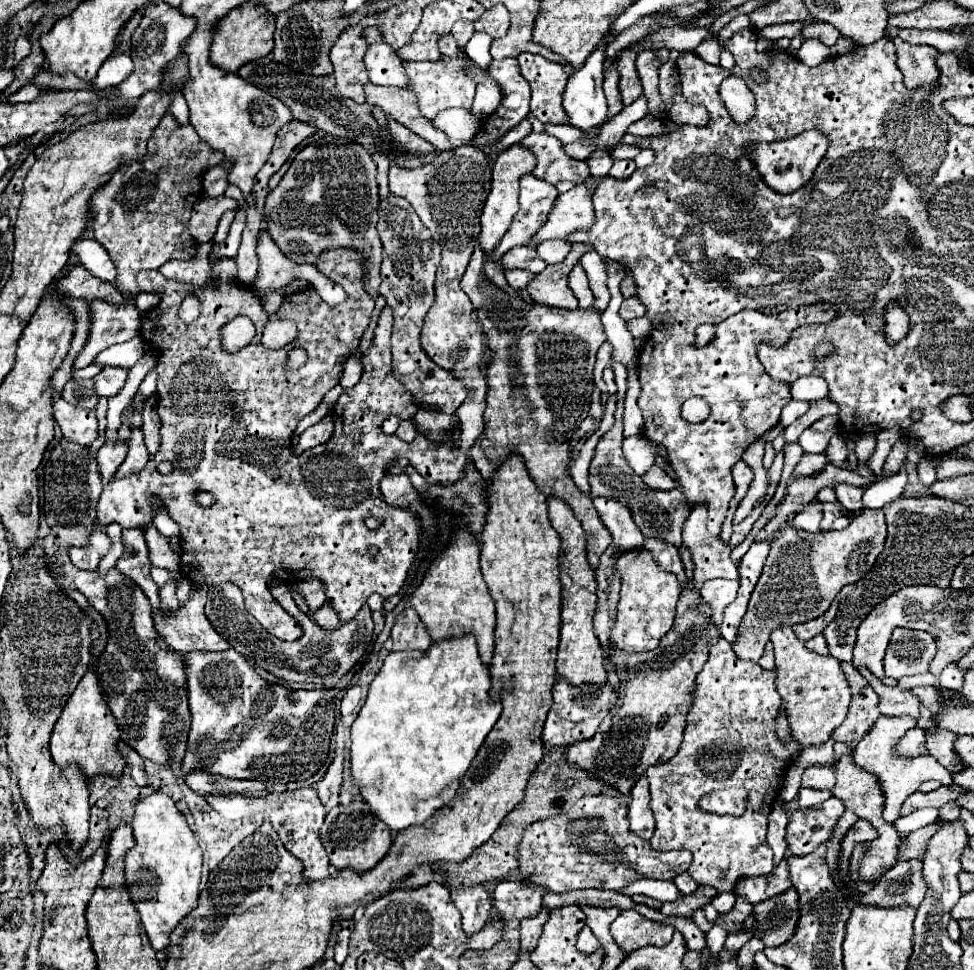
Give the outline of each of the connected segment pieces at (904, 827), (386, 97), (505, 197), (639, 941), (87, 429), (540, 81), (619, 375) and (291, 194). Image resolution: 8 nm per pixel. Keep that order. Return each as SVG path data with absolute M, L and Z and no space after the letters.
M921 808L905 818L899 818L897 822L893 822L893 826L899 834L909 834L909 832L923 828L923 826L937 822L937 820L939 820L939 808Z
M373 82L365 84L365 94L367 94L367 104L377 104L383 108L387 116L393 120L401 122L427 142L431 142L437 152L445 152L453 148L451 140L441 134L441 130L433 128L427 118L423 118L417 110L415 96L409 90L403 88L393 88L393 86L377 86Z
M521 142L519 144L513 144L511 148L503 150L495 164L493 164L493 180L491 180L491 192L487 196L487 202L485 202L485 210L483 210L483 216L481 216L481 236L479 236L479 242L481 242L481 248L495 248L497 240L501 240L501 236L509 230L509 224L513 222L517 210L519 210L519 178L523 174L531 174L533 168L535 168L537 160L535 160L535 154L529 152Z
M623 910L613 922L613 938L625 950L639 950L643 946L665 946L673 936L673 926L651 922L635 910Z
M60 398L53 404L53 416L69 442L89 446L98 437L98 422L92 410L67 404Z
M521 52L517 60L523 78L531 86L531 114L543 124L563 124L565 108L561 108L561 92L567 84L565 66L531 52Z
M611 364L615 372L615 384L617 384L617 412L623 412L623 400L627 390L627 368L623 364Z
M323 136L307 144L291 162L287 174L265 200L265 224L273 242L293 262L311 264L331 248L349 248L363 256L365 286L375 300L375 312L364 332L357 350L351 352L341 378L343 388L353 386L361 376L359 356L373 342L377 320L385 308L385 298L379 294L381 282L381 240L377 234L377 166L371 154L357 142L337 136Z

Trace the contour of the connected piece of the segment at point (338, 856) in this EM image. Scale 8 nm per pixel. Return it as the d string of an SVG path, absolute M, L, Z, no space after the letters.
M353 800L347 806L337 806L327 812L325 824L321 828L321 842L335 868L355 868L363 872L373 868L387 854L391 846L391 832L377 816L371 814L363 800Z

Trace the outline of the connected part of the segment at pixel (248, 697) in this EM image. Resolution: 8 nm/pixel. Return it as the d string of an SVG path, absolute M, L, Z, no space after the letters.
M137 528L123 530L123 546L125 552L117 560L115 570L129 576L151 600L153 616L159 634L163 640L177 652L183 654L185 660L185 676L187 676L187 692L189 692L189 710L191 710L191 732L187 740L187 752L183 758L181 772L193 772L193 768L201 768L203 772L213 772L225 778L241 778L241 780L265 780L265 782L293 782L307 780L313 776L327 760L329 754L329 738L335 726L335 702L331 690L289 690L277 684L269 684L263 680L255 668L251 668L241 654L237 654L229 644L213 630L209 620L205 618L203 606L207 602L208 586L192 584L189 600L179 612L173 616L165 616L159 610L159 590L150 576L149 552L145 544L145 536Z

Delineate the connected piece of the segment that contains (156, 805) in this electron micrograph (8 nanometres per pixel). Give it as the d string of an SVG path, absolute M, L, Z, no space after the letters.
M153 792L133 804L135 846L125 854L125 886L139 912L143 928L155 950L169 946L169 932L181 918L197 908L201 878L201 848L185 816L163 792Z

